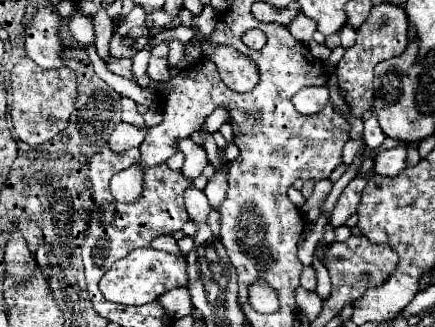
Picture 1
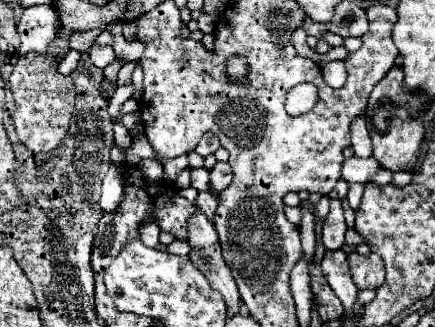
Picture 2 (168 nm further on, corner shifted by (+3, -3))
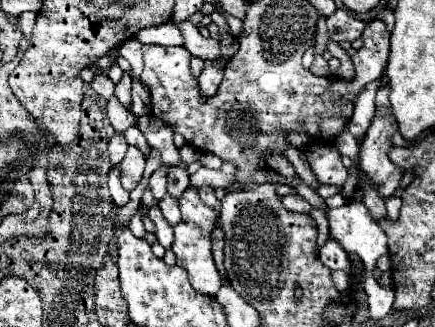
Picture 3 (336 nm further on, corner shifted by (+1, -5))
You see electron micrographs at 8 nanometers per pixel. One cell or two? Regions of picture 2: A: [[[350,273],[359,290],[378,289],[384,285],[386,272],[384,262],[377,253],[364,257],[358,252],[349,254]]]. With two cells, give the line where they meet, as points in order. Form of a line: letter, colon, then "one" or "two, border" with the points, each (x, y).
A: one

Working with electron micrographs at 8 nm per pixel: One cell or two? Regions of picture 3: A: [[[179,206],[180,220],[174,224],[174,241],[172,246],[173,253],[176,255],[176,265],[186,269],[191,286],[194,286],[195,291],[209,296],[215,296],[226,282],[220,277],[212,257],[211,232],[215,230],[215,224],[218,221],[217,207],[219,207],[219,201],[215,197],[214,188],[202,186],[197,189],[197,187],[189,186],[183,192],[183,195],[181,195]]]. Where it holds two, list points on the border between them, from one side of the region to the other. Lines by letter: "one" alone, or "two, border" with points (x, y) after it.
A: two, border (198, 189), (198, 196), (207, 205), (216, 209)

